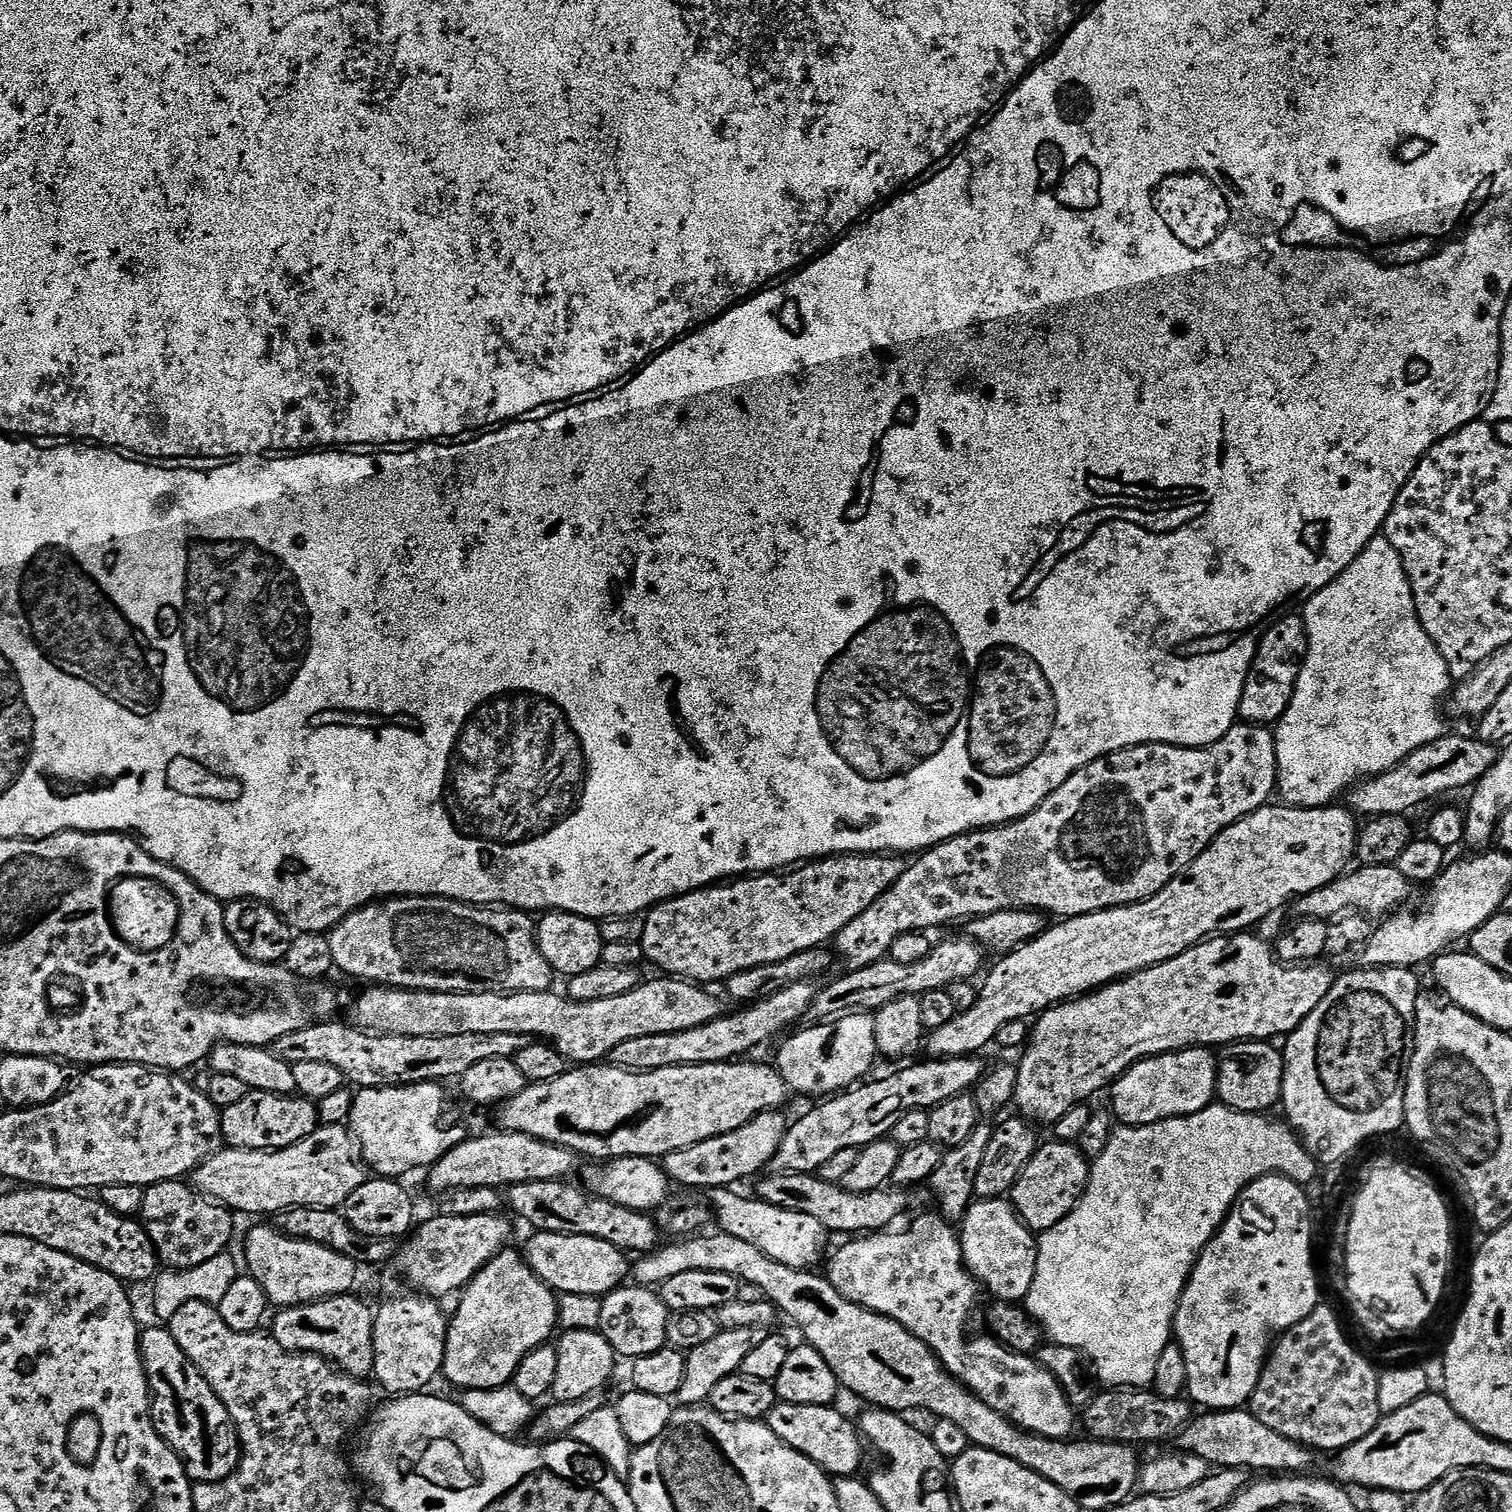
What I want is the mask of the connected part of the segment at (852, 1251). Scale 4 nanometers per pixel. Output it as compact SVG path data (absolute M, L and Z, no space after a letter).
M938 1214L933 1216L920 1216L905 1232L892 1232L896 1230L884 1230L879 1234L864 1234L859 1238L852 1238L849 1244L844 1244L832 1256L832 1261L828 1264L826 1275L832 1285L838 1290L838 1294L842 1294L850 1302L854 1302L863 1308L869 1308L871 1312L882 1314L886 1318L890 1318L894 1322L898 1322L906 1330L910 1330L910 1334L914 1334L914 1338L918 1338L922 1342L926 1342L930 1346L930 1350L940 1359L940 1364L951 1376L959 1380L960 1383L966 1385L982 1402L986 1402L986 1406L990 1406L990 1410L998 1410L998 1414L1005 1416L1011 1424L1017 1424L1023 1428L1025 1432L1033 1432L1036 1436L1045 1436L1046 1438L1054 1438L1055 1440L1066 1440L1073 1435L1072 1432L1078 1428L1078 1412L1072 1407L1071 1402L1066 1398L1066 1394L1062 1390L1062 1386L1058 1386L1058 1382L1054 1378L1054 1374L1050 1374L1041 1364L1032 1356L1023 1356L1021 1352L1011 1352L999 1340L992 1339L991 1335L976 1336L973 1340L968 1340L968 1312L972 1312L976 1308L976 1299L982 1296L982 1289L976 1283L976 1279L972 1277L968 1267L964 1264L964 1255L960 1249L960 1238L957 1229L953 1227L949 1221L945 1220Z

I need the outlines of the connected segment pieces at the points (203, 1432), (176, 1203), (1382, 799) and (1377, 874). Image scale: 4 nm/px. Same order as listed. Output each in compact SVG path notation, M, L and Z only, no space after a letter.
M167 1327L144 1328L140 1333L140 1357L152 1393L152 1421L158 1434L178 1453L188 1477L205 1484L226 1479L240 1467L240 1435L226 1406L202 1378L198 1366L186 1358Z
M183 1179L148 1185L144 1189L139 1219L154 1246L157 1258L160 1259L161 1265L168 1270L184 1272L188 1268L202 1266L202 1262L210 1262L210 1258L225 1255L227 1248L224 1247L232 1240L233 1213L224 1205L215 1203L207 1196L197 1192L191 1183L185 1182Z
M1445 734L1414 750L1414 754L1398 762L1398 766L1353 784L1346 793L1347 807L1360 818L1412 814L1419 804L1424 804L1427 800L1436 800L1447 792L1458 791L1459 788L1471 789L1483 778L1486 770L1494 766L1497 755L1497 745L1482 742L1475 735Z
M1393 865L1360 866L1357 869L1357 872L1349 871L1331 884L1299 897L1294 904L1297 912L1295 915L1300 918L1331 921L1355 910L1369 918L1383 918L1409 903L1408 895L1414 892L1414 885Z

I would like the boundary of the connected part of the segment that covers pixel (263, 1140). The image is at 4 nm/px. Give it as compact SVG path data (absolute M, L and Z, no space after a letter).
M251 1090L246 1094L246 1098L242 1098L235 1106L223 1109L220 1121L227 1147L259 1152L275 1152L277 1148L294 1146L302 1142L302 1138L310 1138L310 1134L314 1134L316 1129L321 1127L317 1105L305 1096L279 1096Z

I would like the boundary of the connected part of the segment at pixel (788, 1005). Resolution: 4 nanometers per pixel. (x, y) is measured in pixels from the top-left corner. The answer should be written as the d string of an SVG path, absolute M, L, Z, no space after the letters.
M806 980L794 982L765 1000L757 1000L754 1004L741 1007L738 1010L741 1012L729 1011L714 1022L706 1022L706 1026L682 1030L678 1034L646 1034L646 1038L630 1038L630 1042L614 1046L611 1063L627 1072L653 1072L687 1064L722 1064L747 1057L744 1056L747 1052L774 1039L783 1028L791 1029L795 1020L802 1020L814 1002L817 991L815 983Z

